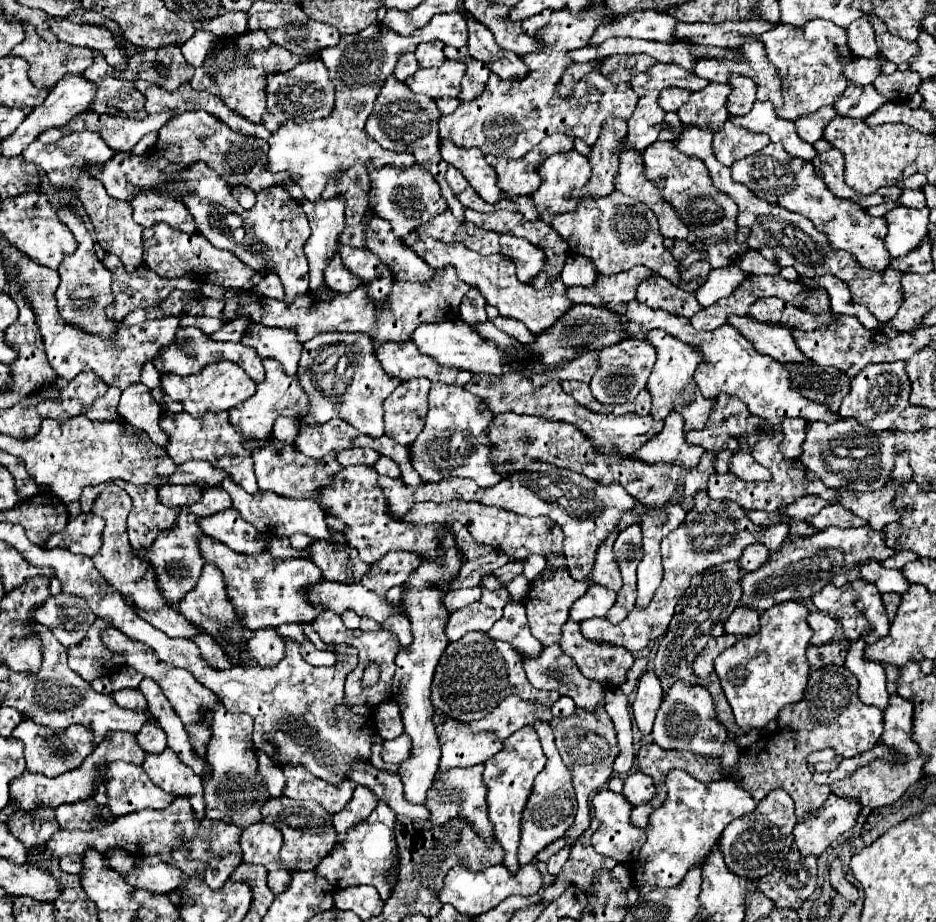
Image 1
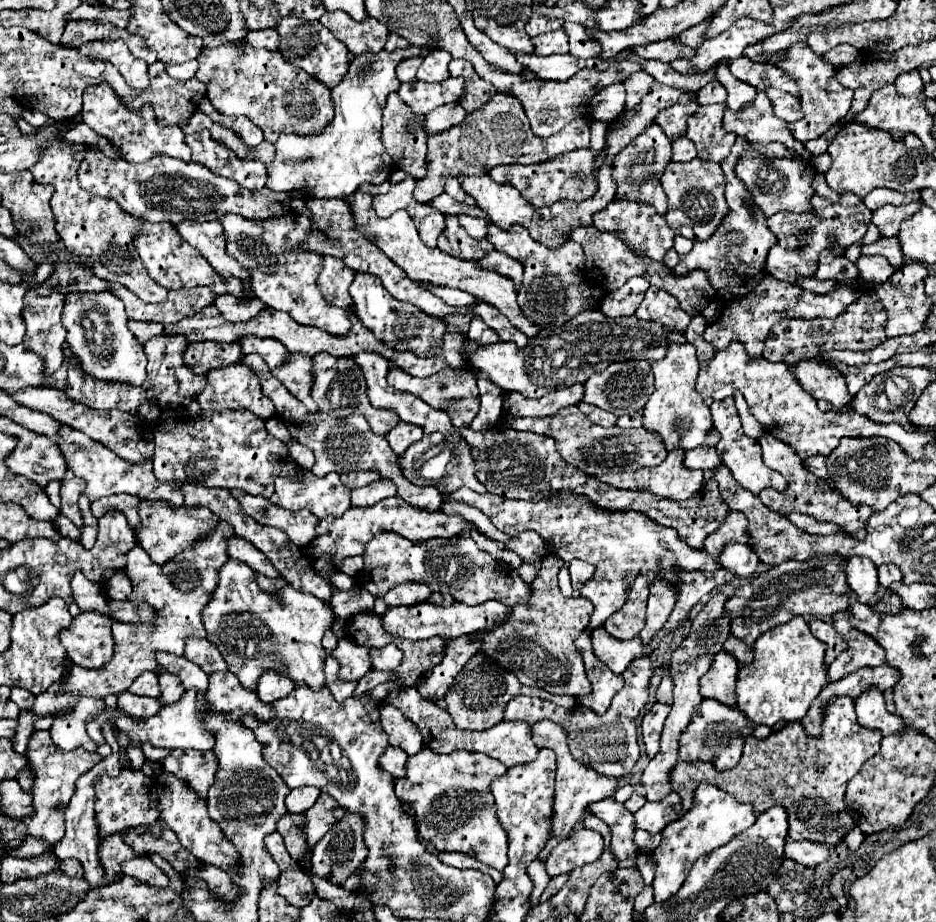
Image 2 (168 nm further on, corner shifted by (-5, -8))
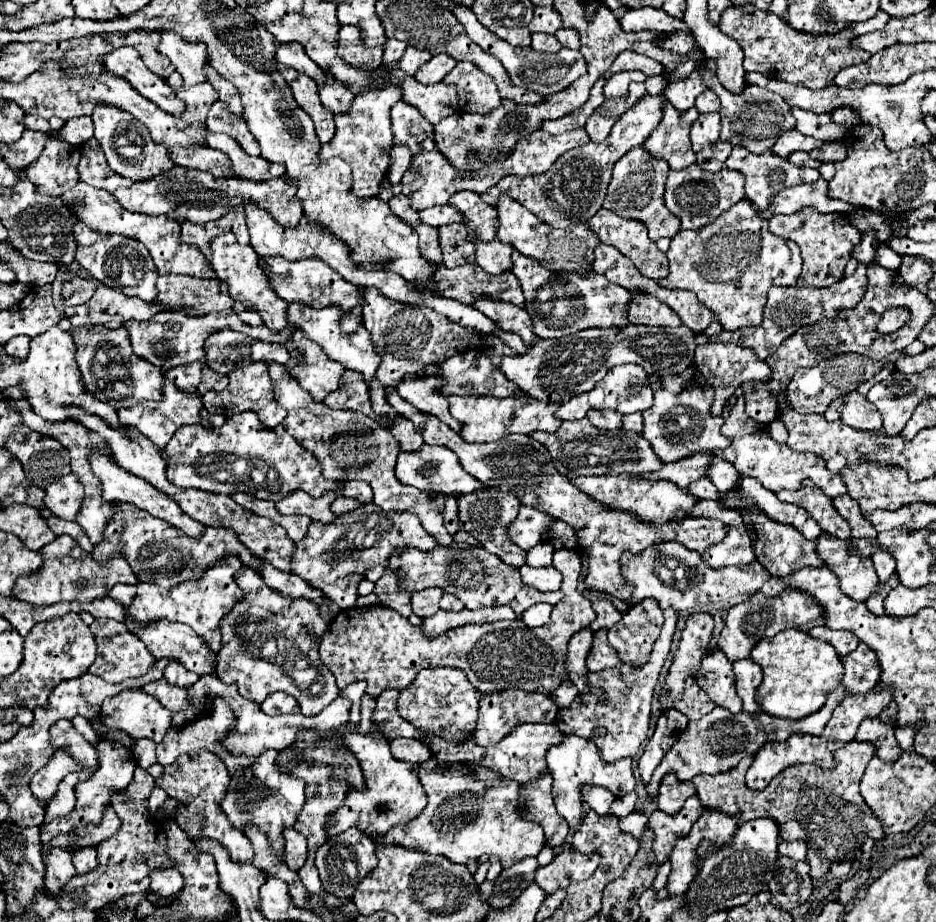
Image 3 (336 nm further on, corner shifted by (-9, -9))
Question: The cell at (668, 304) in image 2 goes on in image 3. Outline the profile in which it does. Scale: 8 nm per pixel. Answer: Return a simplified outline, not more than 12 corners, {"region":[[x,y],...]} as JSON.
{"region":[[655,296],[629,302],[629,322],[681,326],[679,314]]}

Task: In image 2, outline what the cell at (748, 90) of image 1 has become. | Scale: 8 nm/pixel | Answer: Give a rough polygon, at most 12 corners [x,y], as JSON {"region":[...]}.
{"region":[[719,63],[715,79],[727,89],[733,111],[753,101],[755,87],[731,75],[727,63]]}

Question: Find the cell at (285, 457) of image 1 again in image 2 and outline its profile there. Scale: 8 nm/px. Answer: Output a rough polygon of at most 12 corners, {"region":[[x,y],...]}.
{"region":[[337,473],[303,481],[277,477],[271,503],[309,509],[315,517],[341,517],[351,489]]}

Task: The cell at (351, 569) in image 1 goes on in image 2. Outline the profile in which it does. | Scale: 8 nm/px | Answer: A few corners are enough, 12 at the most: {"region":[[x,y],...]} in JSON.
{"region":[[361,583],[351,591],[335,591],[333,613],[349,619],[373,609],[373,595]]}

